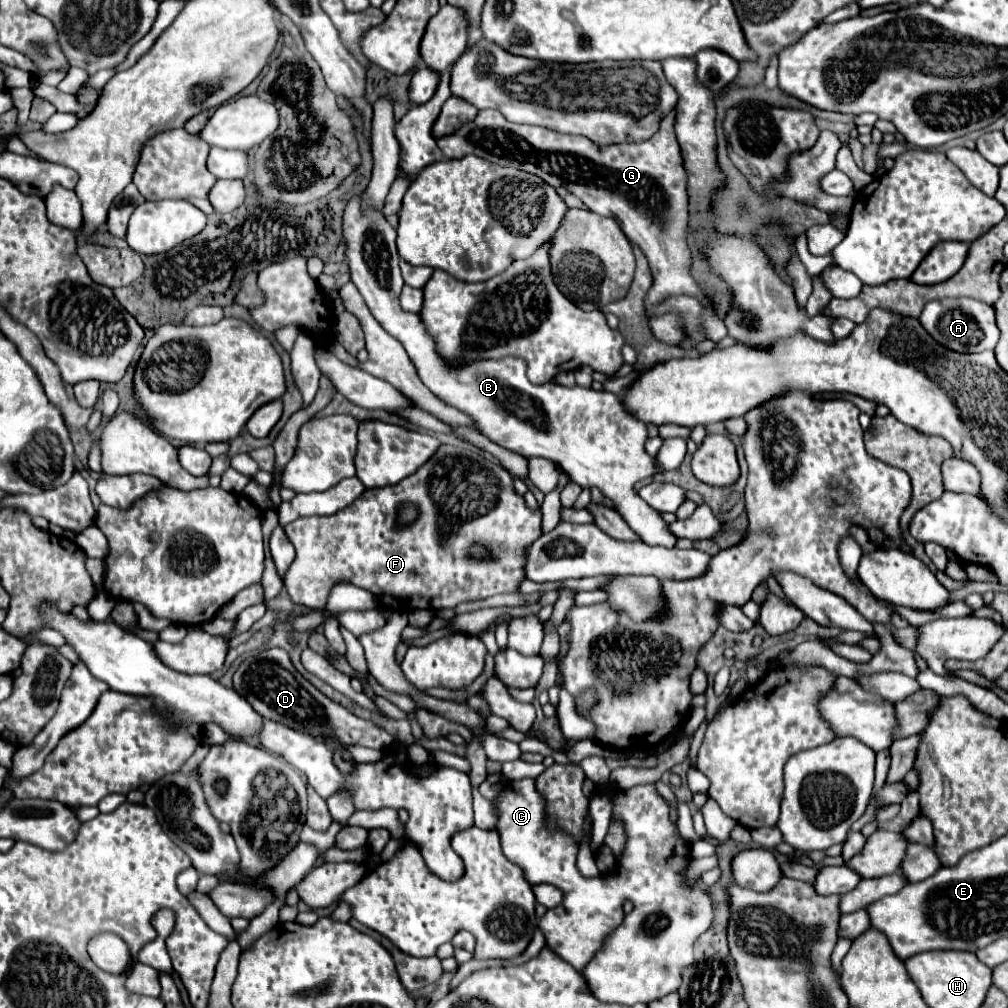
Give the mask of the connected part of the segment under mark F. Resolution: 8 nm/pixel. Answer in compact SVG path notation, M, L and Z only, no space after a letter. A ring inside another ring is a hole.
M441 445L435 451L435 455L425 465L421 465L413 475L405 477L397 485L367 489L363 493L363 497L359 497L359 501L353 501L347 509L341 509L335 515L329 515L329 517L315 517L315 515L313 517L301 517L301 519L289 523L285 527L285 533L287 533L289 541L295 545L295 549L297 549L295 563L289 567L289 571L285 575L289 597L297 605L311 607L311 609L325 609L327 597L329 597L329 589L333 589L339 581L345 581L345 583L353 583L355 587L361 587L365 591L371 591L379 599L379 603L383 607L393 609L393 611L399 611L399 609L405 609L405 611L415 611L415 609L441 611L441 609L453 609L453 607L457 607L463 601L487 599L487 597L499 595L499 593L519 593L519 585L521 585L521 581L525 581L525 577L523 577L523 549L527 549L527 545L531 545L531 541L537 541L537 537L541 535L541 513L539 511L529 511L525 507L523 497L519 497L515 493L515 489L513 489L513 477L507 473L507 469L503 469L499 465L499 461L495 461L495 457L491 457L489 453L485 455L483 451L479 451L479 449L471 447L471 445L457 445L457 447ZM403 505L413 505L419 511L417 519L407 523L407 525L399 523L399 509ZM475 545L483 545L491 553L491 557L473 557L473 547Z

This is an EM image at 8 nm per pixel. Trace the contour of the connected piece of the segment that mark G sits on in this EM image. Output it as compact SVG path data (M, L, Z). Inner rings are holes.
M483 109L471 123L463 125L453 135L441 137L437 145L447 159L463 159L465 155L473 153L495 165L523 169L543 177L543 181L555 189L557 183L561 183L593 213L601 217L613 217L629 241L637 243L649 259L653 285L643 299L645 309L663 303L667 297L695 297L701 303L701 331L705 339L719 341L727 335L725 323L715 315L705 293L691 275L693 257L685 241L687 183L679 143L673 133L673 121L675 113L669 113L661 121L659 131L643 143L603 147L581 135L563 135L547 127L511 123L499 111Z

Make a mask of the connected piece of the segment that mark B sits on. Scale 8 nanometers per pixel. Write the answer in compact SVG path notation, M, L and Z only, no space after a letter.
M363 193L351 197L343 211L343 241L349 275L371 315L405 347L421 381L439 399L471 415L491 441L521 453L527 459L545 457L557 463L561 471L565 471L569 479L579 483L583 489L597 487L613 501L615 511L647 545L675 547L677 537L671 533L669 523L657 511L649 509L633 489L637 481L657 473L653 457L649 457L643 447L647 439L647 425L627 415L621 399L613 393L583 389L579 385L531 385L525 375L525 363L515 357L473 361L459 369L451 369L451 365L435 353L433 339L427 335L419 317L415 313L405 313L399 307L403 277L395 247L397 229L387 223L383 211L363 209L361 197Z

